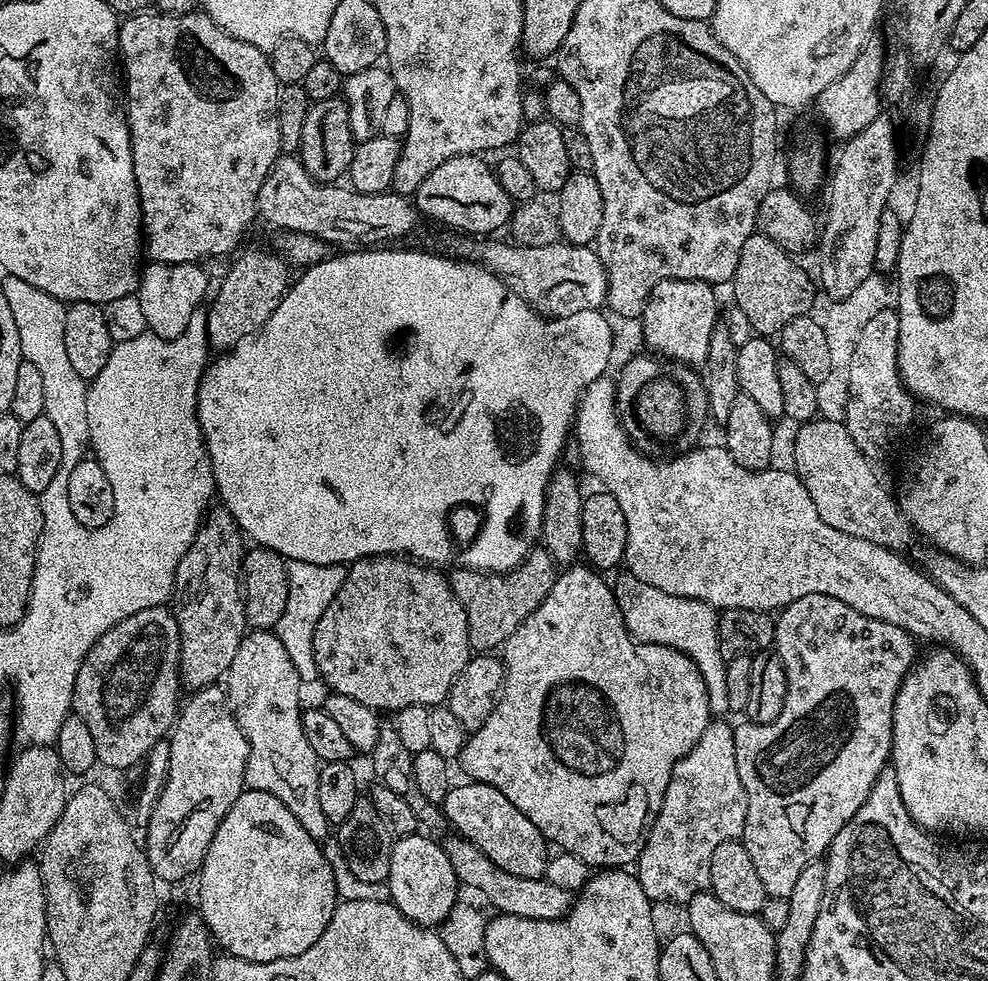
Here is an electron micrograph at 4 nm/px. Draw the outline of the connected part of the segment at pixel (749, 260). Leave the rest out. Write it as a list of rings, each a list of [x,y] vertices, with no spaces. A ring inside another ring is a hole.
[[[759,234],[746,238],[746,242],[742,246],[742,254],[738,254],[738,270],[734,270],[730,289],[732,288],[732,296],[736,299],[733,300],[735,307],[740,308],[742,314],[746,314],[753,333],[765,338],[775,337],[782,330],[782,326],[786,326],[786,322],[794,322],[794,318],[807,316],[813,311],[812,303],[816,300],[816,292],[818,293],[817,285],[814,283],[813,277],[812,280],[808,277],[807,270],[792,260],[795,259],[774,242],[770,242],[770,238]]]

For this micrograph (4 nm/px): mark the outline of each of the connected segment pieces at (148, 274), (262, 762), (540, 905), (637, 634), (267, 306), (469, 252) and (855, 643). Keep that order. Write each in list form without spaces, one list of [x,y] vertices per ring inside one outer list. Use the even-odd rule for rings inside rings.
[[[156,261],[141,269],[136,295],[145,315],[147,331],[164,339],[174,339],[184,332],[193,312],[204,302],[202,300],[208,290],[208,276],[202,269],[200,264]]]
[[[252,630],[242,638],[234,654],[234,662],[230,662],[228,667],[227,680],[228,705],[232,708],[234,718],[248,743],[245,785],[251,791],[265,792],[278,798],[278,802],[282,802],[282,806],[286,806],[286,810],[290,810],[290,814],[294,814],[294,818],[302,822],[302,830],[306,830],[310,838],[323,841],[330,834],[330,825],[318,802],[318,774],[321,761],[317,760],[314,750],[310,750],[310,742],[306,742],[306,734],[302,730],[302,685],[298,678],[298,670],[294,670],[294,662],[290,662],[290,654],[286,654],[286,646],[282,646],[275,631]]]
[[[456,834],[443,841],[450,864],[454,868],[457,881],[464,887],[481,892],[496,907],[497,913],[518,918],[535,920],[561,920],[572,908],[573,893],[562,886],[554,886],[545,878],[518,878],[518,874],[509,874],[502,866],[494,866],[474,842]]]
[[[622,572],[613,581],[613,592],[619,604],[627,632],[636,643],[670,646],[686,653],[703,674],[706,682],[707,702],[714,718],[724,718],[730,714],[727,701],[726,664],[727,657],[721,654],[720,635],[717,633],[719,613],[697,599],[678,598],[666,594],[629,572]]]
[[[252,248],[249,252],[243,252],[235,257],[237,260],[233,262],[232,269],[225,274],[212,305],[208,304],[206,308],[208,342],[213,349],[220,348],[216,350],[233,348],[238,341],[254,336],[270,318],[270,314],[274,314],[290,287],[289,265],[283,255],[275,251],[267,252],[264,248]]]
[[[464,234],[449,236],[452,237],[448,240],[447,251],[453,257],[470,260],[490,269],[495,276],[511,285],[537,314],[545,318],[569,316],[582,310],[600,310],[605,307],[608,279],[595,247],[557,242],[550,246],[521,248],[519,244],[507,239],[483,240],[469,238]]]
[[[810,594],[806,598],[798,598],[798,602],[790,602],[775,617],[776,639],[774,641],[774,650],[782,658],[782,666],[786,670],[786,682],[788,689],[786,690],[786,702],[782,706],[782,714],[778,714],[778,718],[774,718],[774,722],[769,724],[754,724],[751,722],[743,722],[744,724],[736,724],[734,728],[734,758],[738,762],[738,778],[742,778],[742,786],[746,790],[746,822],[744,823],[744,835],[742,843],[746,846],[746,854],[750,854],[750,858],[754,861],[754,870],[758,870],[758,878],[762,878],[762,886],[766,886],[769,896],[788,896],[790,890],[794,890],[794,885],[802,870],[806,870],[806,866],[810,866],[810,862],[820,860],[827,853],[828,847],[834,842],[834,838],[838,834],[838,830],[842,830],[842,826],[846,822],[850,822],[850,818],[854,818],[854,814],[864,805],[866,798],[870,798],[870,790],[874,786],[874,782],[878,778],[878,774],[882,774],[884,768],[889,767],[890,757],[892,754],[892,715],[894,714],[894,698],[900,689],[900,683],[905,676],[912,671],[917,659],[918,647],[917,641],[906,630],[902,630],[898,626],[894,626],[890,622],[878,622],[878,618],[866,618],[866,614],[858,614],[858,610],[854,610],[850,606],[846,606],[846,602],[838,602],[838,598],[827,596],[826,594]]]

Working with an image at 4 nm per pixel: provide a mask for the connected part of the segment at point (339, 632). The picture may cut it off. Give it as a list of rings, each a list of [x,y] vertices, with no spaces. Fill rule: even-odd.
[[[389,554],[386,556],[367,556],[361,560],[356,560],[354,563],[347,565],[348,573],[342,582],[342,587],[338,590],[338,594],[334,594],[334,602],[330,602],[330,606],[326,606],[326,614],[322,614],[321,620],[318,622],[318,630],[314,630],[314,662],[320,671],[320,680],[323,683],[329,684],[329,689],[338,694],[346,694],[346,698],[354,698],[354,702],[362,702],[362,706],[370,706],[377,713],[384,714],[388,711],[389,714],[401,712],[406,706],[418,706],[423,704],[425,706],[440,706],[447,701],[448,691],[454,686],[454,682],[458,678],[458,674],[462,674],[462,670],[467,666],[470,659],[470,649],[468,646],[468,619],[466,618],[466,610],[462,610],[462,602],[458,602],[458,598],[452,592],[452,587],[448,584],[447,575],[439,567],[421,564],[411,558],[405,558],[400,554]]]

